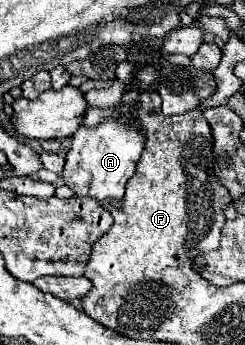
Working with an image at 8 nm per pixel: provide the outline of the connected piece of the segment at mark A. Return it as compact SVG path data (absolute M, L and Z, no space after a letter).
M127 105L119 111L117 117L103 121L99 127L79 127L73 135L73 145L67 153L67 161L63 167L63 181L75 193L75 197L93 197L99 203L109 201L111 207L121 209L121 199L125 195L125 183L135 171L135 165L141 157L145 137L139 133L137 125L125 125L119 117L129 117L133 105Z

